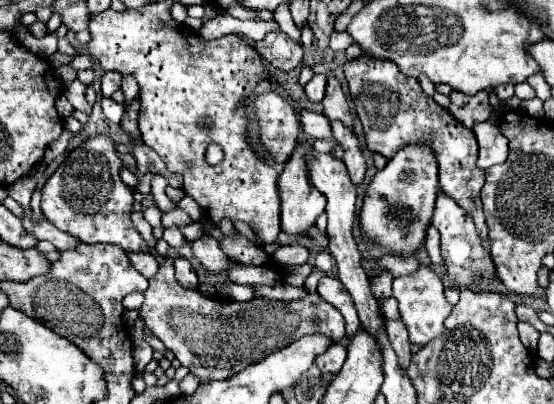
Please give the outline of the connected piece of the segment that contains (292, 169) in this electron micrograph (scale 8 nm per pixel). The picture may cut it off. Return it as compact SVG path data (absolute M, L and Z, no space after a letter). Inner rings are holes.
M308 142L300 144L294 150L294 154L284 164L284 170L282 170L280 178L278 178L278 184L280 184L280 200L282 200L282 214L280 214L282 232L294 234L294 236L306 234L316 224L316 218L326 208L326 196L322 192L318 192L314 188L314 184L308 180L308 170L306 170L306 164L304 164L304 148L308 148Z

